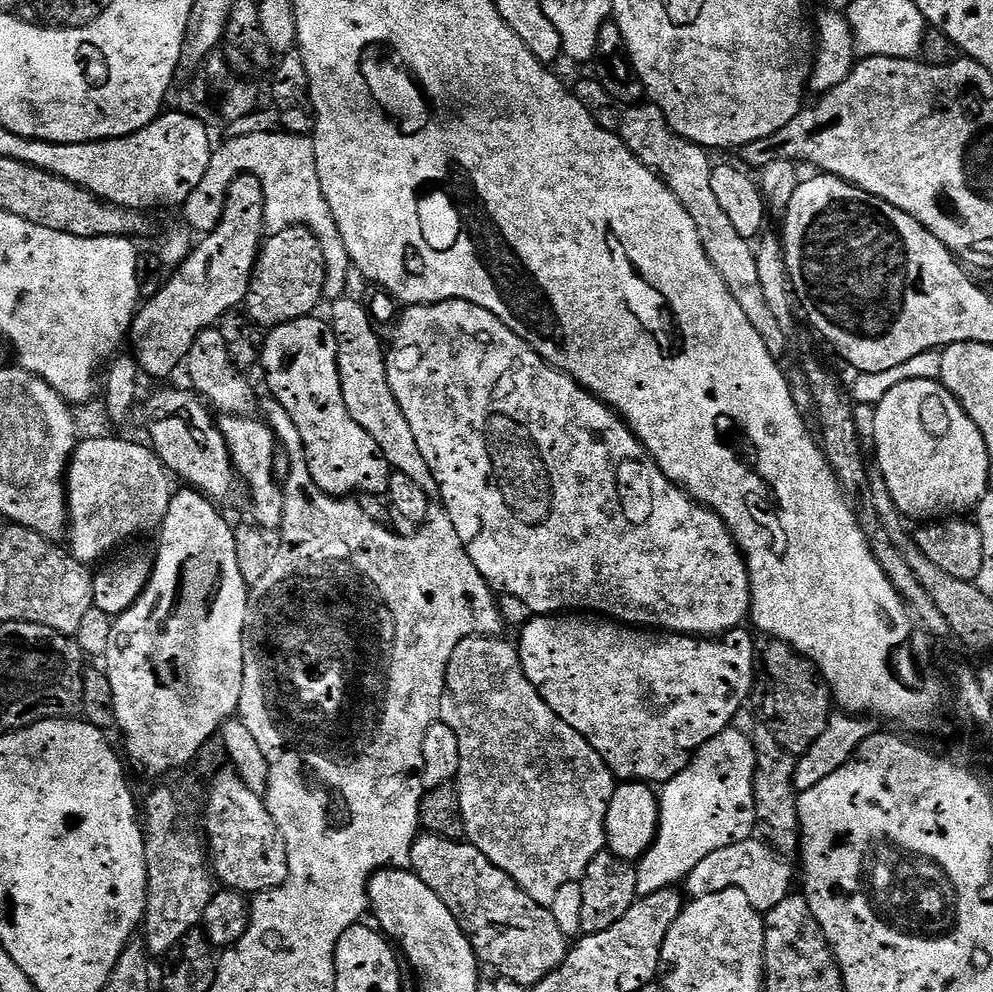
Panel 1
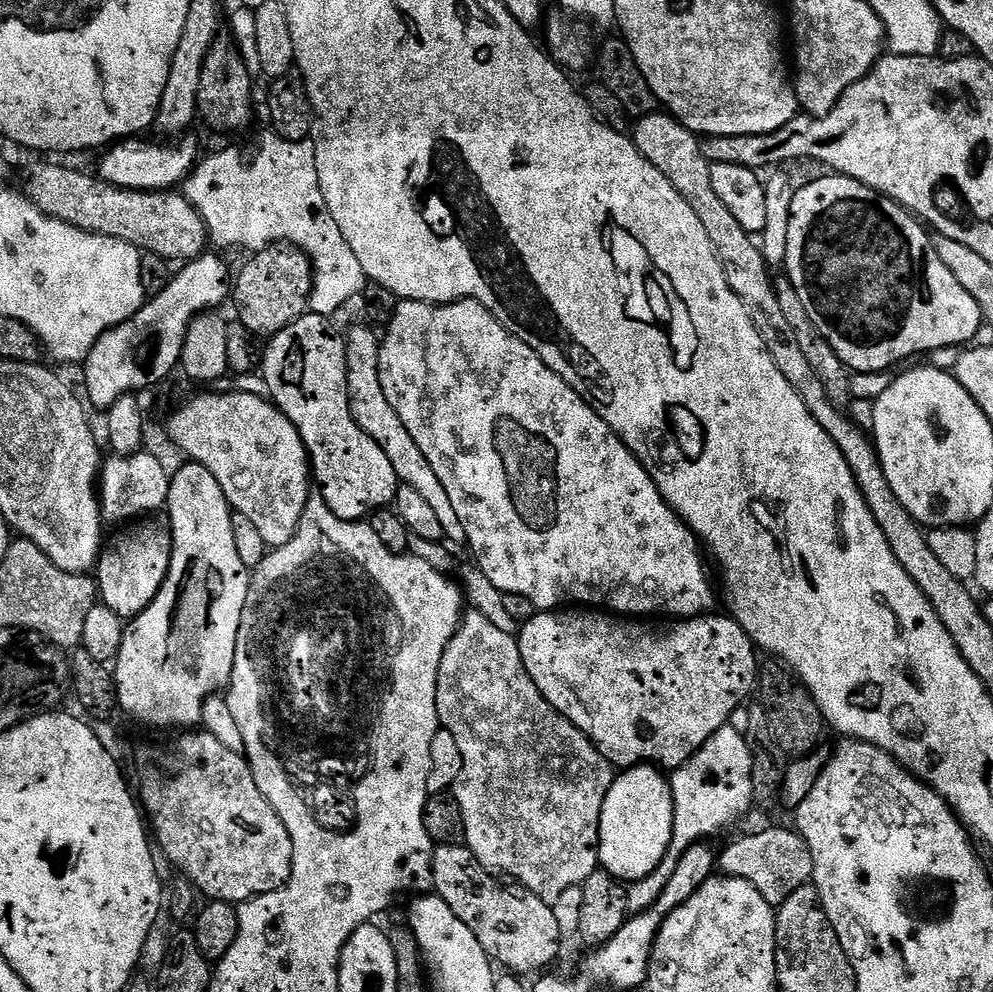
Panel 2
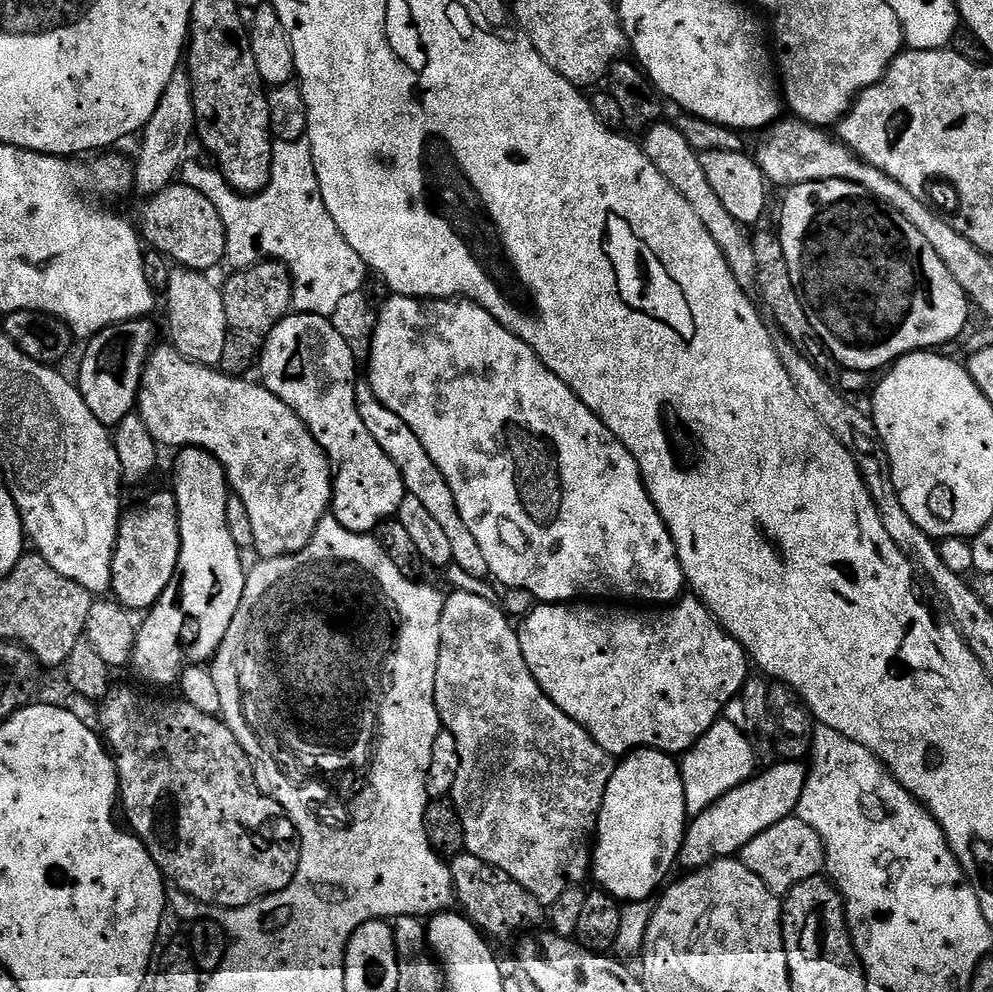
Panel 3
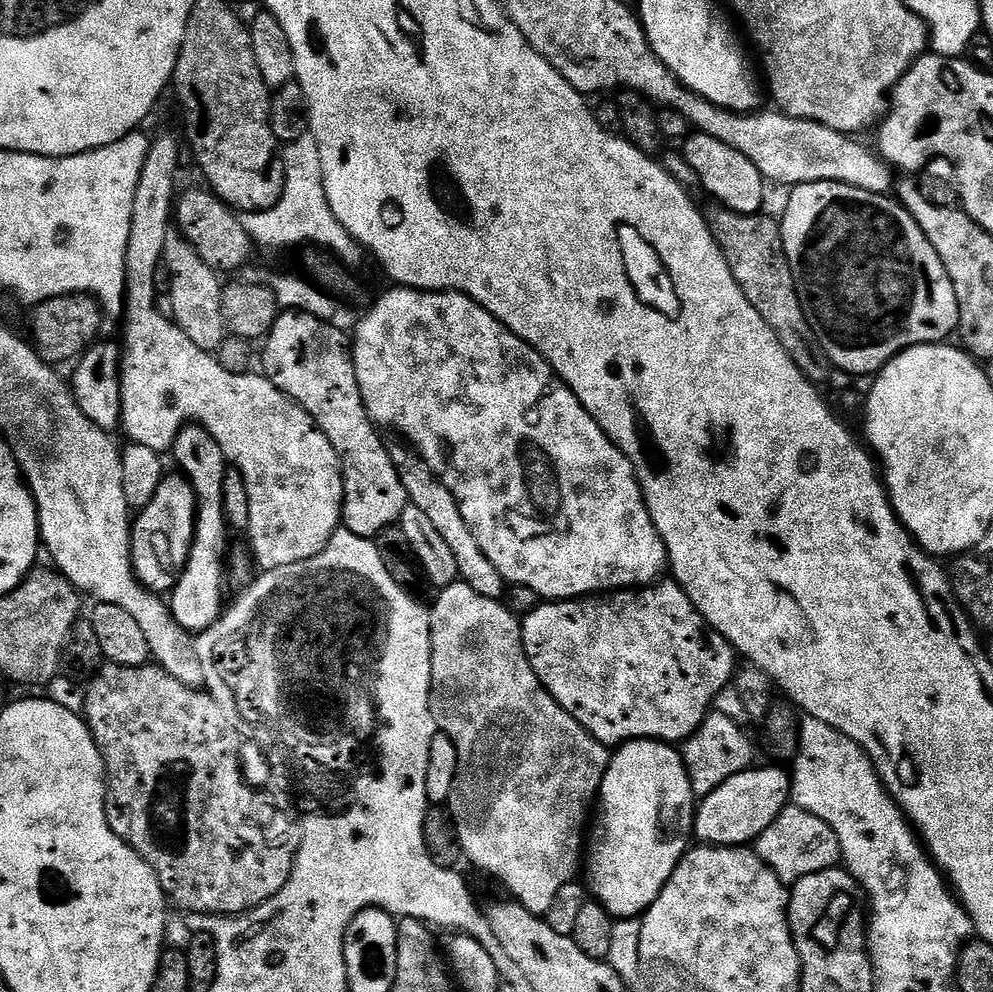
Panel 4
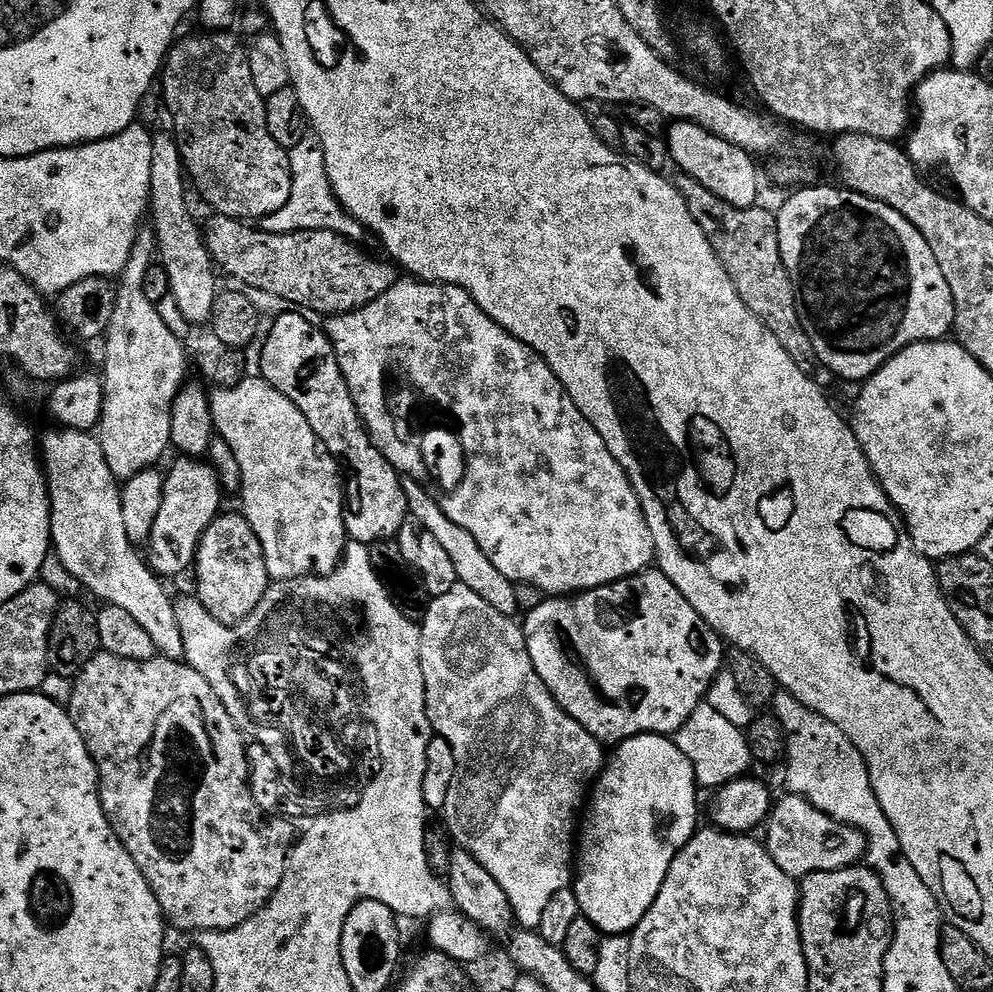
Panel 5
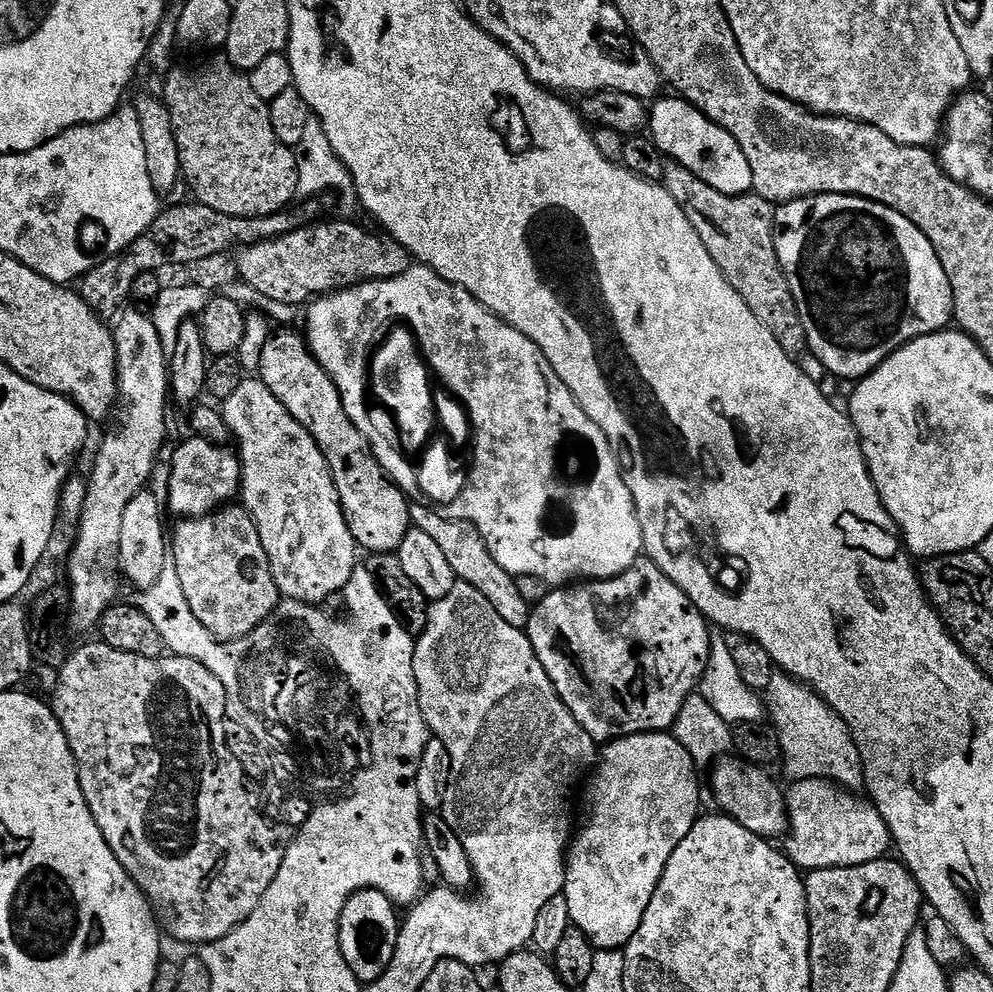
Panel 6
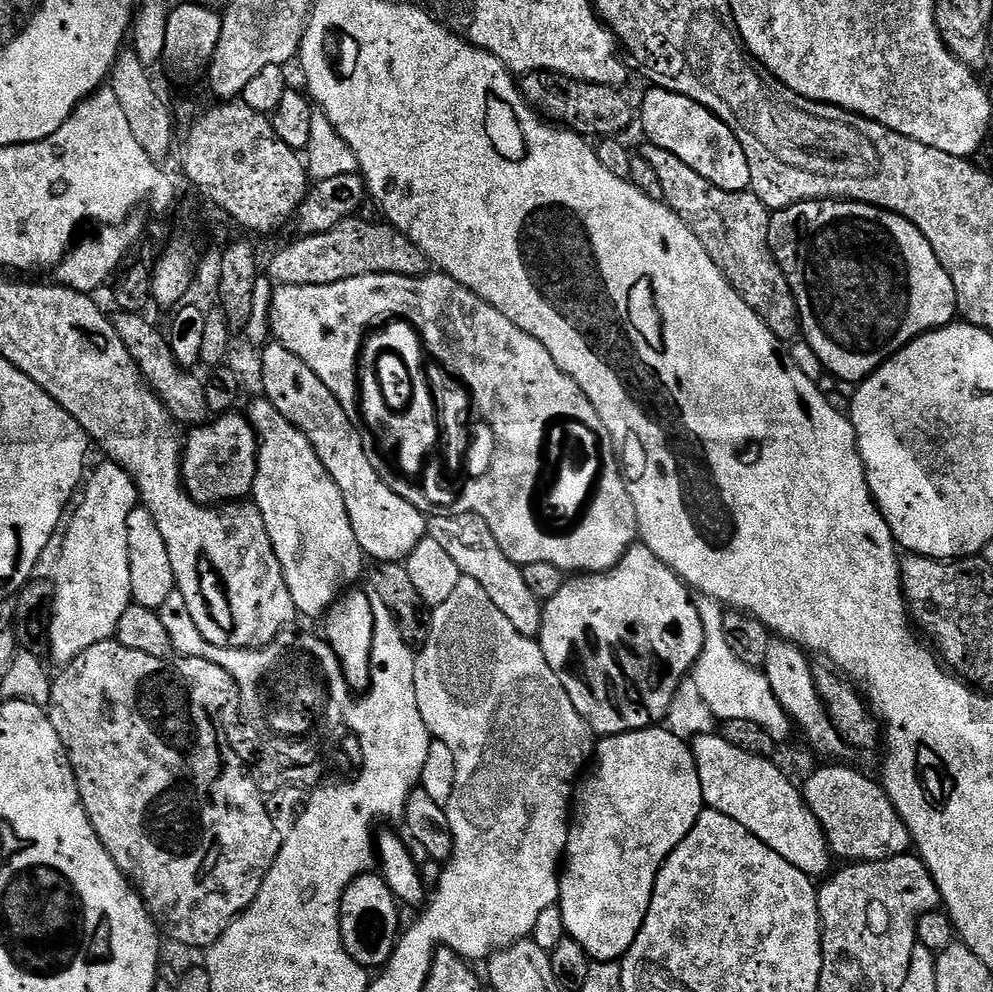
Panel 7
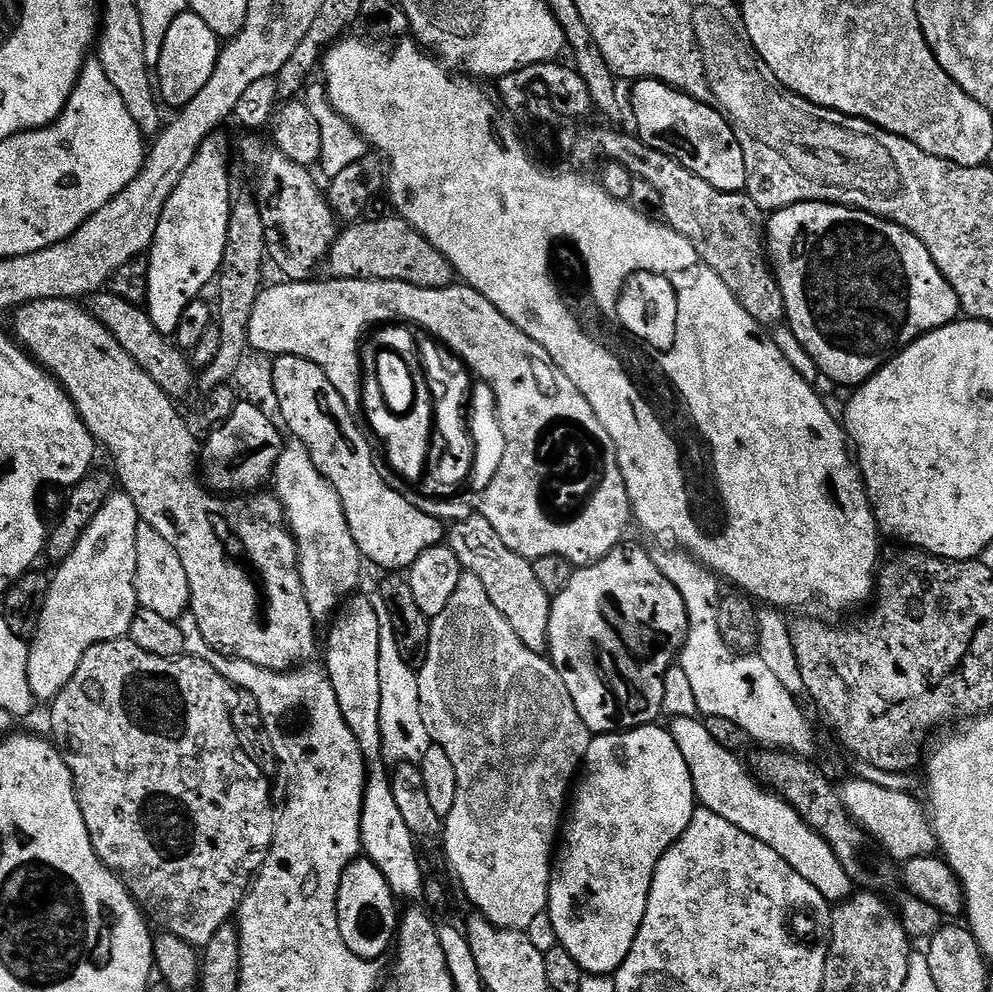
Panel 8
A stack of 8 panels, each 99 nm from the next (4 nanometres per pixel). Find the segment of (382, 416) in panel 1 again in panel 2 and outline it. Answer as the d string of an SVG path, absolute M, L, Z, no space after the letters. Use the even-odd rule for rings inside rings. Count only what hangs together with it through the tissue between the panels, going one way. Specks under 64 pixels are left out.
M356 324L349 332L346 332L344 349L346 350L350 410L360 429L370 434L370 438L374 438L374 442L382 446L386 458L390 458L390 466L394 466L397 481L400 484L414 486L414 490L418 490L418 494L422 494L422 498L438 514L438 522L442 522L445 537L449 541L452 539L454 543L463 545L466 541L466 530L462 522L458 522L458 513L454 511L454 505L450 502L450 494L446 486L442 486L438 474L434 474L434 466L430 466L426 454L418 450L418 442L410 438L410 430L406 430L402 418L398 418L394 406L390 406L390 401L386 398L385 391L382 390L379 370L380 342L381 337L375 336L364 324Z

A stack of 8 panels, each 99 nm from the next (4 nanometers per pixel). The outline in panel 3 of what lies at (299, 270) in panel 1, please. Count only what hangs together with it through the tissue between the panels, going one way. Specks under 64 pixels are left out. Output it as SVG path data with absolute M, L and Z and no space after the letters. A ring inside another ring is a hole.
M265 258L254 266L241 268L231 274L233 276L222 284L229 329L250 330L263 337L293 311L292 276L280 261Z

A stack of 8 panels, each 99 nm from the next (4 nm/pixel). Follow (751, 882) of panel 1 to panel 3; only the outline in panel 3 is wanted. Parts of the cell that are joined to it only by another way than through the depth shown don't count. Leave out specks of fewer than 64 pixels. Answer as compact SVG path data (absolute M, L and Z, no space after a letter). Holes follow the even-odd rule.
M793 814L776 825L770 826L764 833L758 834L741 849L738 858L747 868L754 870L754 874L758 874L758 878L762 878L762 882L766 882L766 886L775 896L783 898L798 882L806 882L806 878L814 878L824 872L824 843L822 838L818 838L818 834L813 828L806 826L806 822L802 822L799 815Z

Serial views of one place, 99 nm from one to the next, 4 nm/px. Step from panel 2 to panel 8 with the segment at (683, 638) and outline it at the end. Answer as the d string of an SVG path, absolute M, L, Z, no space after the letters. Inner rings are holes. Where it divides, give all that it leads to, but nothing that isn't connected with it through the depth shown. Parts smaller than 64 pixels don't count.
M621 543L593 564L577 567L570 578L570 586L566 586L566 590L562 590L554 597L552 613L548 619L547 655L558 670L558 674L562 674L562 682L566 682L566 690L570 690L570 698L574 698L574 706L578 710L582 722L586 722L588 731L593 734L626 732L630 728L655 725L659 721L656 719L661 719L664 710L666 670L677 663L680 650L684 646L684 639L688 636L688 611L686 610L686 602L682 602L682 594L678 594L674 582L670 582L670 578L666 578L666 574L662 574L662 570L656 565L653 553L648 553L646 549L639 548L636 544L628 543Z

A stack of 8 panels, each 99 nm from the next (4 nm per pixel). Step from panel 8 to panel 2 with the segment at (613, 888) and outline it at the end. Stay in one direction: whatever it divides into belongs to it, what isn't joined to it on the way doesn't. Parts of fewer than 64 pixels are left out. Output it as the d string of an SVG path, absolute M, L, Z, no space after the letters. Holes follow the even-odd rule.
M651 764L625 768L613 779L602 806L599 867L621 882L646 878L667 854L673 830L674 798L669 777Z

